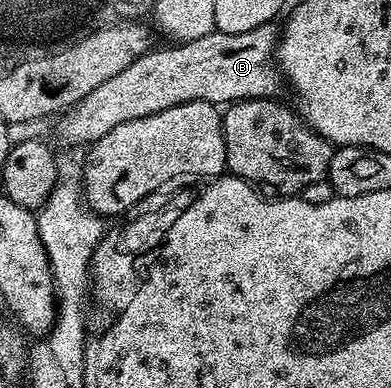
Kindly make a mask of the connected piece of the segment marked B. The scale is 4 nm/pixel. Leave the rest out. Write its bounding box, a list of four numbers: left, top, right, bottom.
[57,23,284,145]

